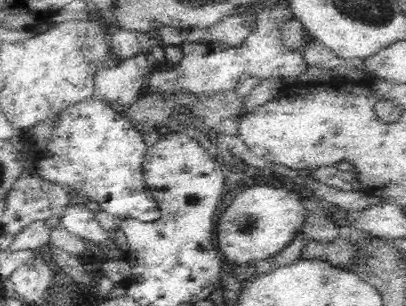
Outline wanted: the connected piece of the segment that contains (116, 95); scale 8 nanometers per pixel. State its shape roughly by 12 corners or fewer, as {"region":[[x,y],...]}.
{"region":[[146,53],[94,71],[95,95],[124,112],[149,81]]}

